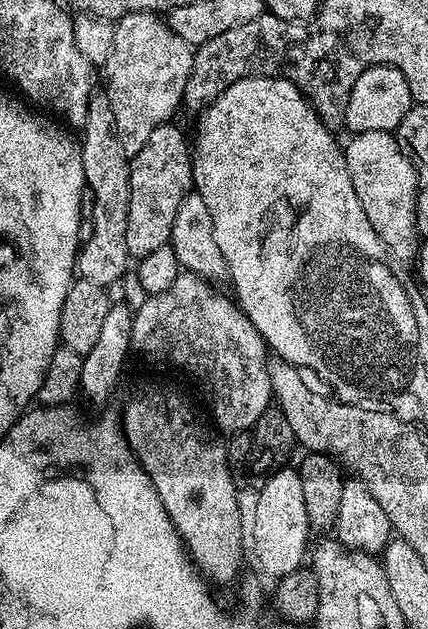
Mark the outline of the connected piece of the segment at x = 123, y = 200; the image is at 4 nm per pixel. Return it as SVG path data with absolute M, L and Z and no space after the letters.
M94 92L87 108L87 120L80 135L79 145L83 156L83 172L88 193L93 194L93 211L91 217L94 220L91 238L80 243L77 252L76 273L83 280L91 280L91 284L99 284L106 288L112 287L112 282L117 282L125 274L125 269L131 266L131 259L127 252L127 208L131 204L131 184L129 183L130 159L123 152L123 148L117 139L115 132L115 116L111 112L109 97L103 92Z

